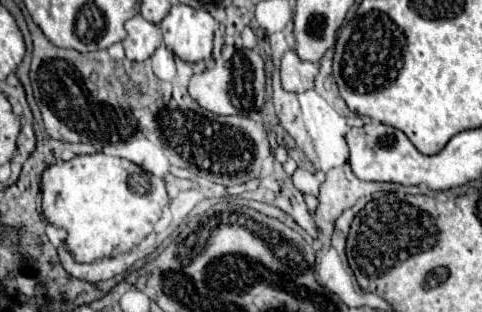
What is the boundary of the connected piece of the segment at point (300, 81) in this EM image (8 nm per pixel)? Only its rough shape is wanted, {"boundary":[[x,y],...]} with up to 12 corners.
{"boundary":[[282,56],[282,88],[300,94],[314,86],[318,64]]}

